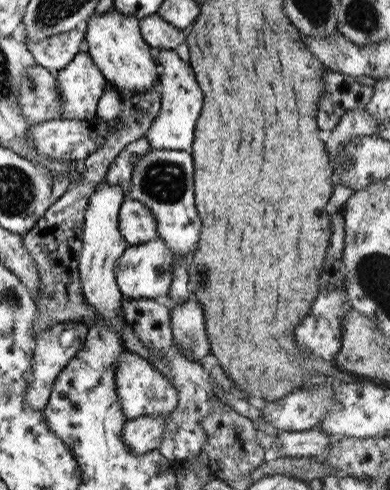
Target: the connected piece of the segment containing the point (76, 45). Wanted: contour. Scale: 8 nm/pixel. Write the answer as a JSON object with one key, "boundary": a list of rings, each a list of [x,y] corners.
{"boundary":[[[82,26],[44,37],[37,43],[26,37],[20,39],[31,53],[34,63],[52,72],[63,69],[84,47]]]}

